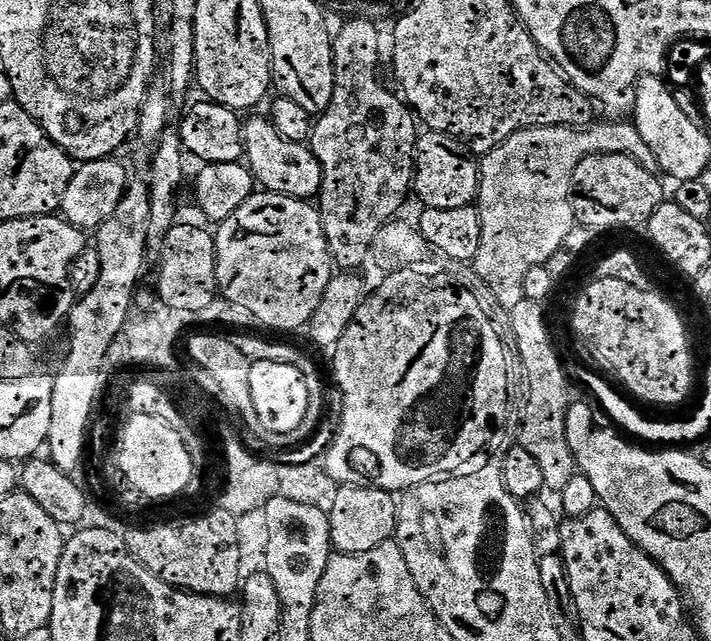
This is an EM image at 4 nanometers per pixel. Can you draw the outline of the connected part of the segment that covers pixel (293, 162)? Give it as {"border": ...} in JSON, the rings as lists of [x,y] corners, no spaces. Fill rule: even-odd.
{"border":[[[271,119],[243,121],[242,160],[251,179],[255,183],[257,180],[260,183],[257,185],[265,192],[277,192],[279,196],[297,198],[309,198],[308,196],[316,192],[315,186],[312,185],[312,171],[317,171],[318,165],[317,160],[312,156],[311,147],[280,136]]]}

